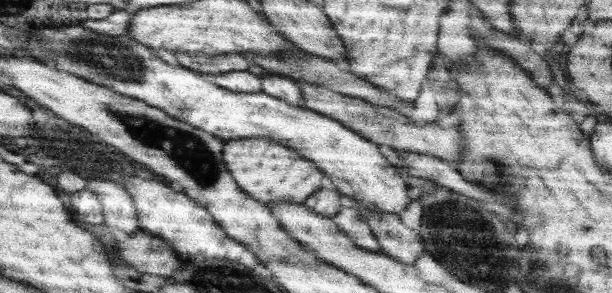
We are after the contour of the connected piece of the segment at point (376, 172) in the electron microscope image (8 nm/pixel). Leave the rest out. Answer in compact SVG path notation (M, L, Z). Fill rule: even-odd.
M82 26L40 28L30 34L30 46L16 50L22 50L24 56L32 56L40 63L52 64L53 69L76 74L118 94L142 100L172 118L219 139L269 138L288 146L302 158L313 162L325 174L328 185L335 188L345 202L352 203L365 215L382 253L412 265L424 252L418 230L408 228L399 217L410 202L408 184L400 177L396 167L380 153L378 145L337 119L304 106L292 106L266 93L242 94L222 88L210 82L206 75L166 64L152 50L126 35L94 34Z

